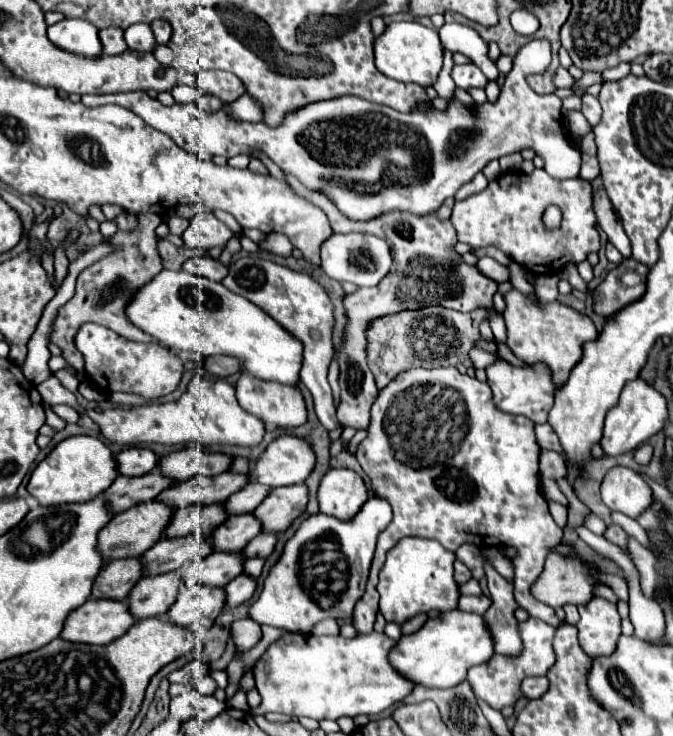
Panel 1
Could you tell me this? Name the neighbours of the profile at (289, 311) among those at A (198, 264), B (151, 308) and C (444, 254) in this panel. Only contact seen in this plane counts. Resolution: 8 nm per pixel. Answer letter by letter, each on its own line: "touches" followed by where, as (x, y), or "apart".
A: touches (225, 274)
B: touches (274, 320)
C: touches (337, 416)

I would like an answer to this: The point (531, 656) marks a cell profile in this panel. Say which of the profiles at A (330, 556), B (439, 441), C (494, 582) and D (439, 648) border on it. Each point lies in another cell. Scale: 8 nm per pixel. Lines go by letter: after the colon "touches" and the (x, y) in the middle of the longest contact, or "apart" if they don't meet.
A: apart
B: touches (544, 621)
C: touches (522, 645)
D: touches (478, 665)

